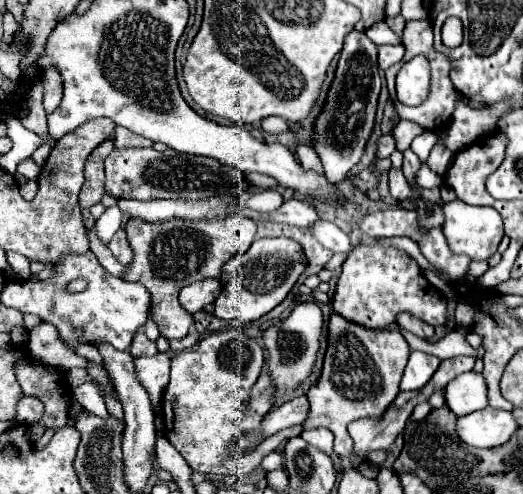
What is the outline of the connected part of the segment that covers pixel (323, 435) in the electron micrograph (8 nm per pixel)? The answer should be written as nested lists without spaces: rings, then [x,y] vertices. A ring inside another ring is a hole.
[[[320,427],[320,429],[306,429],[306,431],[302,431],[300,436],[304,437],[312,447],[328,453],[328,457],[334,461],[336,473],[342,473],[342,469],[340,469],[340,457],[338,457],[338,455],[334,453],[334,449],[332,449],[334,435],[332,435],[330,429],[324,429],[324,427]]]

